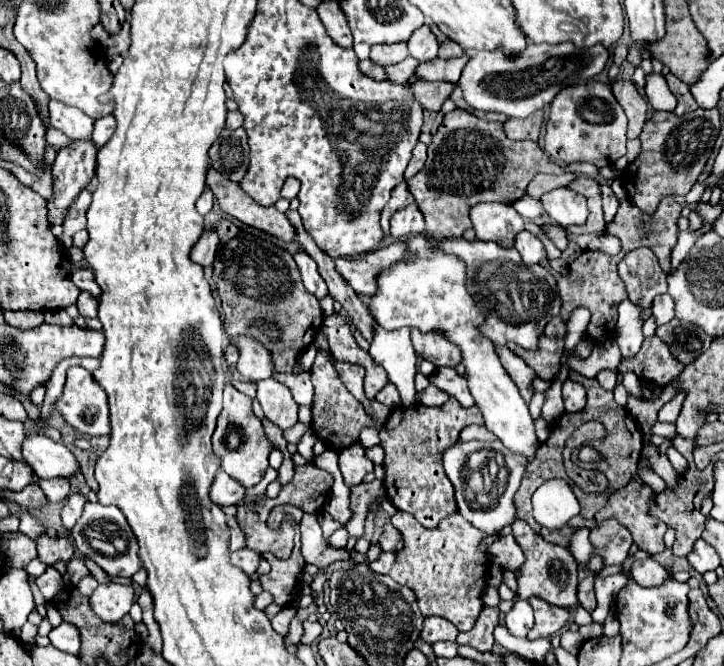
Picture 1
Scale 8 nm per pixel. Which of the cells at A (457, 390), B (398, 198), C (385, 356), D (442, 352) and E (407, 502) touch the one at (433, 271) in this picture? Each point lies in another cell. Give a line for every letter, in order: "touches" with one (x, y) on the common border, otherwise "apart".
A: touches (468, 389)
B: apart
C: touches (392, 329)
D: touches (441, 335)
E: touches (481, 413)

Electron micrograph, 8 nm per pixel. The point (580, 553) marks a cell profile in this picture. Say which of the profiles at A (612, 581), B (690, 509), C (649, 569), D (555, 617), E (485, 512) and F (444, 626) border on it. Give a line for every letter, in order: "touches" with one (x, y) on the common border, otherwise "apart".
A: apart
B: apart
C: apart
D: apart
E: apart
F: apart

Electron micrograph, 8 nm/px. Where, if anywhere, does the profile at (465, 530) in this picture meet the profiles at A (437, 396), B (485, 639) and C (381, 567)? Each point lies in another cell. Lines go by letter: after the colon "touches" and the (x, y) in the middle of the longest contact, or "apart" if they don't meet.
A: apart
B: touches (474, 623)
C: touches (393, 564)

